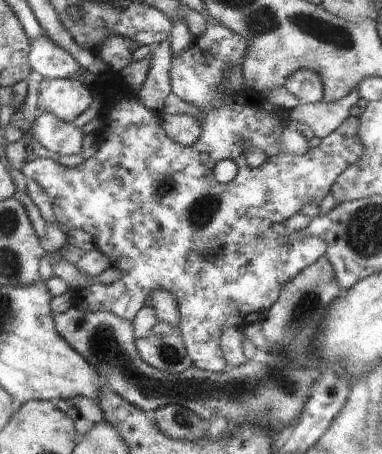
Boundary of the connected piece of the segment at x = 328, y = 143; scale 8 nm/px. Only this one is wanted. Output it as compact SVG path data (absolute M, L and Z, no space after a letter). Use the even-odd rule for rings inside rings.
M210 16L206 17L207 25L206 30L202 36L194 38L193 43L179 55L175 55L171 62L170 76L171 76L171 92L176 96L179 96L187 103L193 104L196 108L199 108L203 115L204 122L202 123L203 133L200 138L192 146L184 146L183 144L173 141L166 133L162 124L161 115L154 111L149 111L140 101L137 93L124 82L124 76L122 76L122 70L112 70L114 66L109 66L106 72L95 75L94 73L84 74L83 66L63 48L60 48L56 43L52 42L48 37L40 37L30 40L31 49L29 50L28 60L32 71L36 71L43 76L39 86L39 98L37 107L40 113L54 114L56 118L63 120L64 122L72 122L75 118L78 118L84 111L86 112L98 112L98 110L92 110L92 101L96 93L102 96L103 102L101 115L107 119L103 122L103 126L98 134L97 143L99 145L98 152L93 157L85 160L77 167L71 168L62 165L59 162L55 162L52 159L45 159L37 157L34 160L26 164L27 178L35 180L44 192L50 197L50 204L52 205L52 214L54 214L54 222L59 223L60 229L64 233L68 233L72 229L82 229L84 232L91 234L95 238L95 242L98 246L97 250L109 256L110 263L122 272L122 276L116 282L109 285L93 284L87 289L78 289L74 292L73 305L80 310L86 311L110 311L120 316L120 318L129 320L132 322L134 317L138 314L138 311L144 307L146 298L151 296L151 292L156 289L164 289L171 292L178 303L180 322L176 329L182 334L182 340L185 342L185 349L188 356L191 358L191 364L199 369L221 373L227 364L221 351L221 334L223 330L228 327L242 327L254 322L262 322L267 317L267 312L270 307L276 302L282 287L286 286L290 279L293 279L303 268L314 264L321 256L324 256L327 251L327 246L322 239L312 235L306 235L305 238L296 238L296 240L285 239L286 236L294 236L294 232L287 233L283 236L272 231L272 224L283 223L288 217L295 215L298 211L310 202L317 202L320 204L323 198L331 192L331 186L336 182L336 179L348 168L352 166L363 153L363 146L360 139L357 138L357 132L359 127L358 117L348 117L333 133L325 136L321 143L317 147L308 149L307 153L297 155L296 153L287 151L280 148L278 154L268 157L260 166L251 167L245 159L244 143L251 140L267 140L269 142L278 143L281 140L285 125L288 124L288 111L280 110L272 105L267 105L266 96L264 93L260 93L255 89L244 88L240 91L230 91L223 85L223 78L229 73L229 70L234 65L240 65L243 61L246 52L246 40L240 33L234 32L231 28L228 28L225 24L218 22L215 18ZM218 160L233 160L238 167L238 174L236 178L229 183L220 184L216 182L214 178L213 168Z

